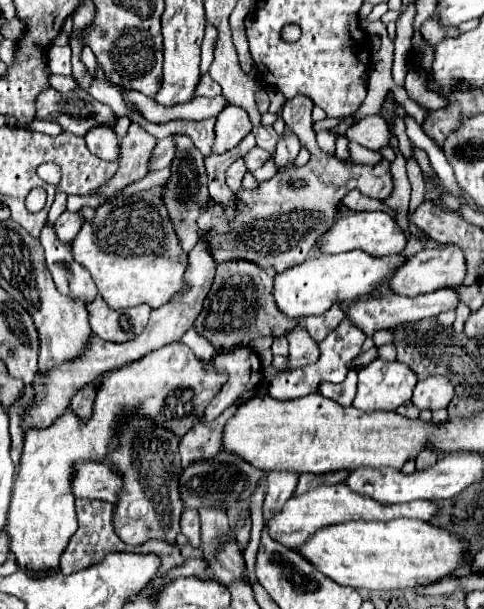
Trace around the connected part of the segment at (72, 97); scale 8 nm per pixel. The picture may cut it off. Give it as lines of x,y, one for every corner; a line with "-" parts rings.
47,87
37,95
35,105
53,107
49,115
39,113
39,117
59,123
63,131
71,131
77,137
83,137
91,127
99,123
115,125
115,117
111,109
81,89
61,93
53,87

